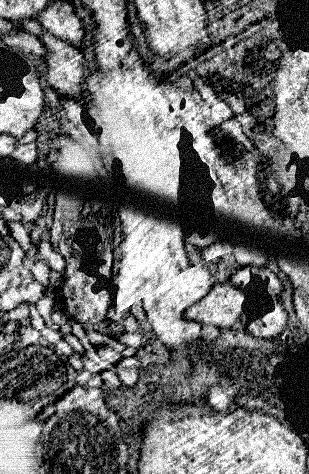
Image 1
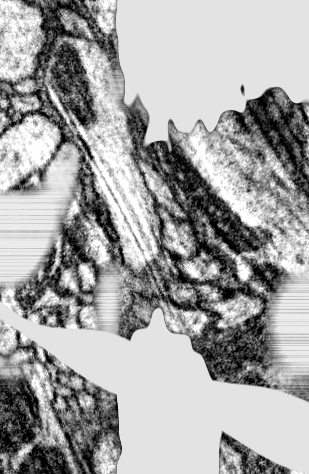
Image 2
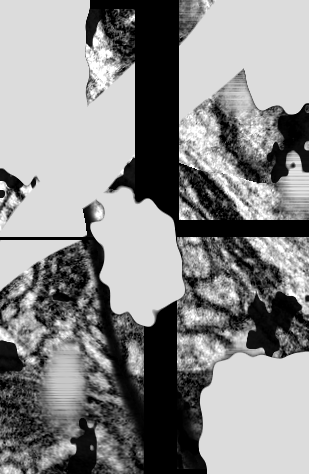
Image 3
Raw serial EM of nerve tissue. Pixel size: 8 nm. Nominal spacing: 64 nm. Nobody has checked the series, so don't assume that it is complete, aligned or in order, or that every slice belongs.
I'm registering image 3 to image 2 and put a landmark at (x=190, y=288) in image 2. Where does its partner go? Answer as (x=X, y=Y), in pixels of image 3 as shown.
(x=217, y=318)

